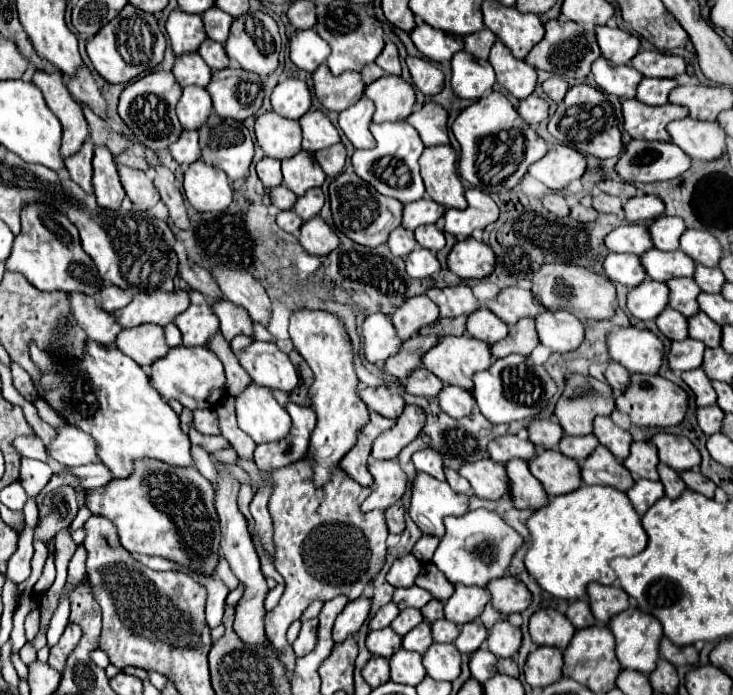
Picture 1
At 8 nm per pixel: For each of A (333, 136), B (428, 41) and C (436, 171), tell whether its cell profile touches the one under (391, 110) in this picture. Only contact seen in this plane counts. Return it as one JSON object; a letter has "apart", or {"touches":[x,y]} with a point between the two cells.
{"A":"apart","B":"apart","C":"apart"}

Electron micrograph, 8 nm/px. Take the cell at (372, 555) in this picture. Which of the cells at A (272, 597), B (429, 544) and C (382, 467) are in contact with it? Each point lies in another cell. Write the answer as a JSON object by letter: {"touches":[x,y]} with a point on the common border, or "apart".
{"A":{"touches":[279,599]},"B":"apart","C":{"touches":[371,510]}}

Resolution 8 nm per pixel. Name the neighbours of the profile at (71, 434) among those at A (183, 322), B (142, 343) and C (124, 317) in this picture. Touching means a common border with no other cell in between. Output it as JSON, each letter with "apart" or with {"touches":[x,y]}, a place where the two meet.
{"A":"apart","B":"apart","C":"apart"}

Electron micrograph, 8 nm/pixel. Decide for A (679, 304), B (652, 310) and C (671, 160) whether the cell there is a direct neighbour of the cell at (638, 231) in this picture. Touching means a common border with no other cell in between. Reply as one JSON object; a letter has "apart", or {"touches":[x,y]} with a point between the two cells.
{"A":"apart","B":"apart","C":"apart"}

